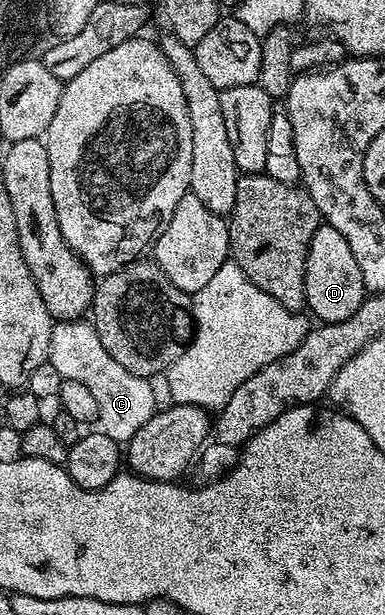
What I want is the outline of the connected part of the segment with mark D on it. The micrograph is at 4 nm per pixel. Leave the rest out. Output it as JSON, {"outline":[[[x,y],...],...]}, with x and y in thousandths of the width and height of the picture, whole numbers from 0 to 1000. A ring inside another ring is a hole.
{"outline":[[[849,364],[834,366],[803,398],[797,410],[797,442],[792,444],[792,496],[800,509],[826,525],[888,524],[945,494],[953,473],[943,462],[943,449],[932,444],[932,429],[922,429],[922,416],[912,416],[912,403],[870,371]]]}

